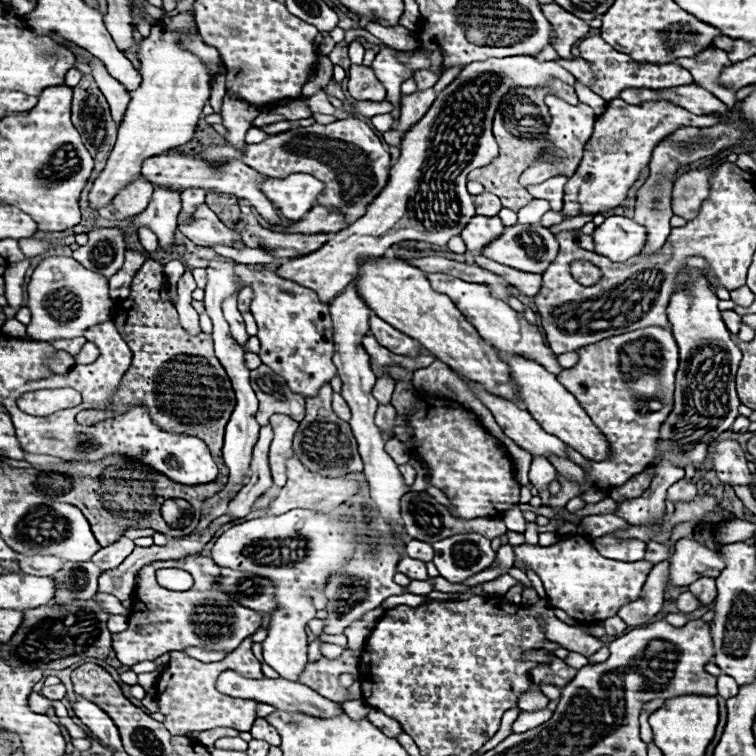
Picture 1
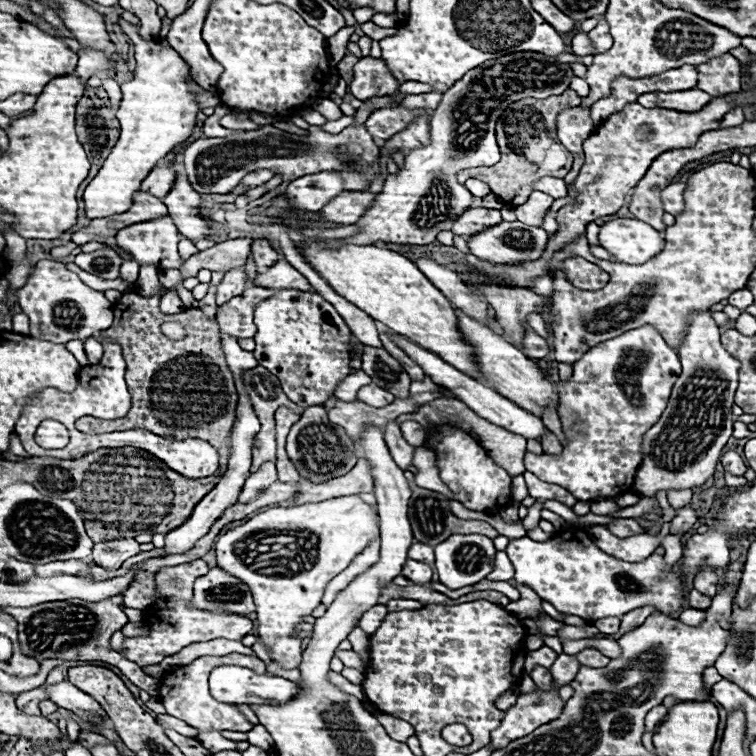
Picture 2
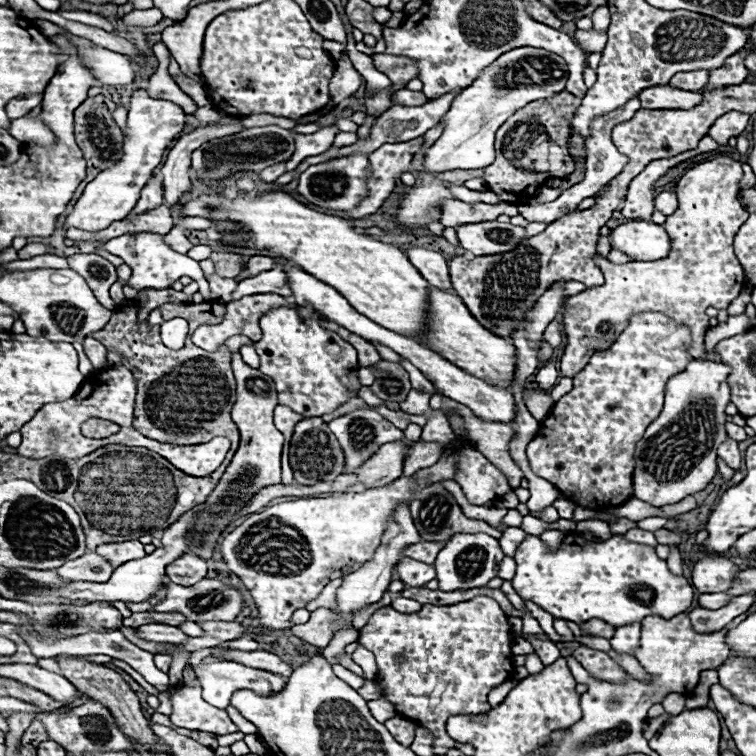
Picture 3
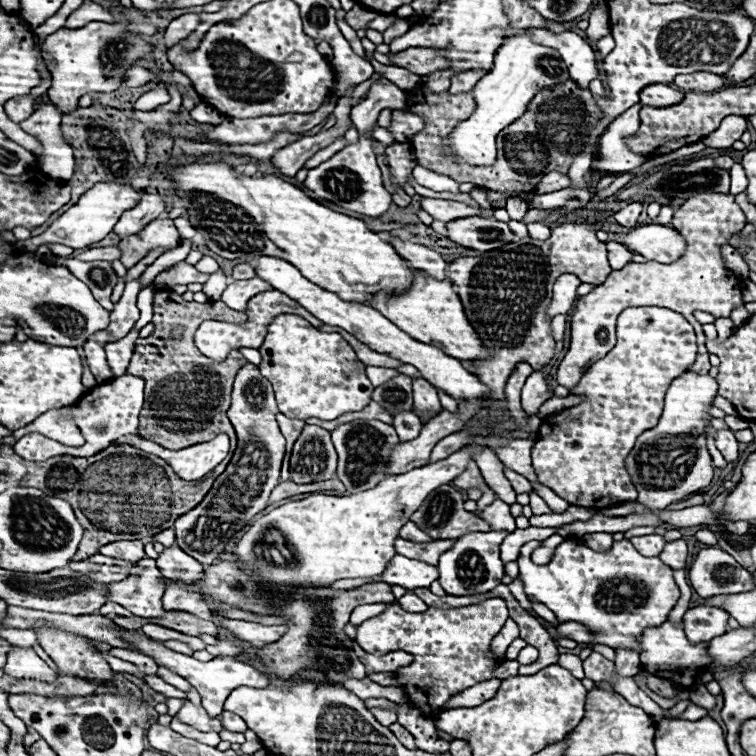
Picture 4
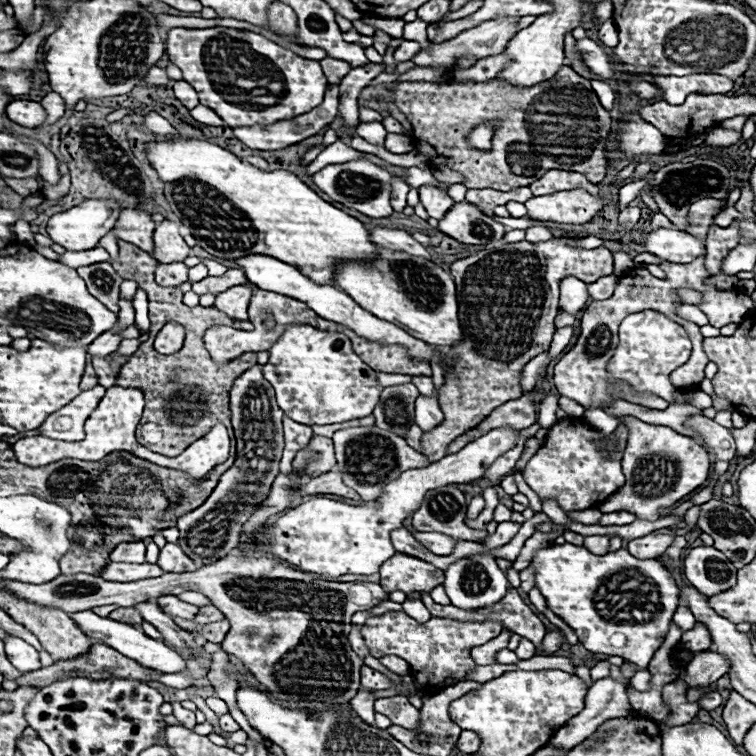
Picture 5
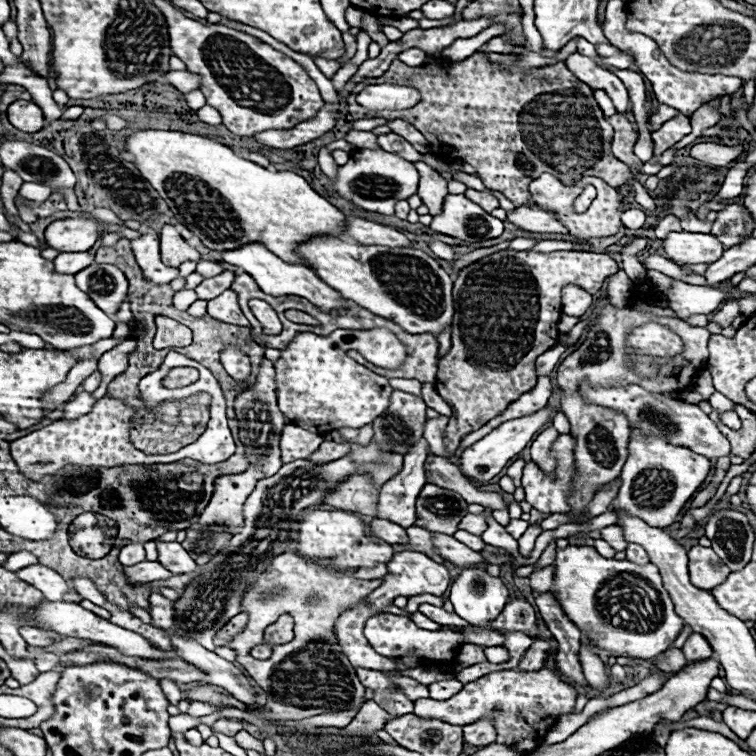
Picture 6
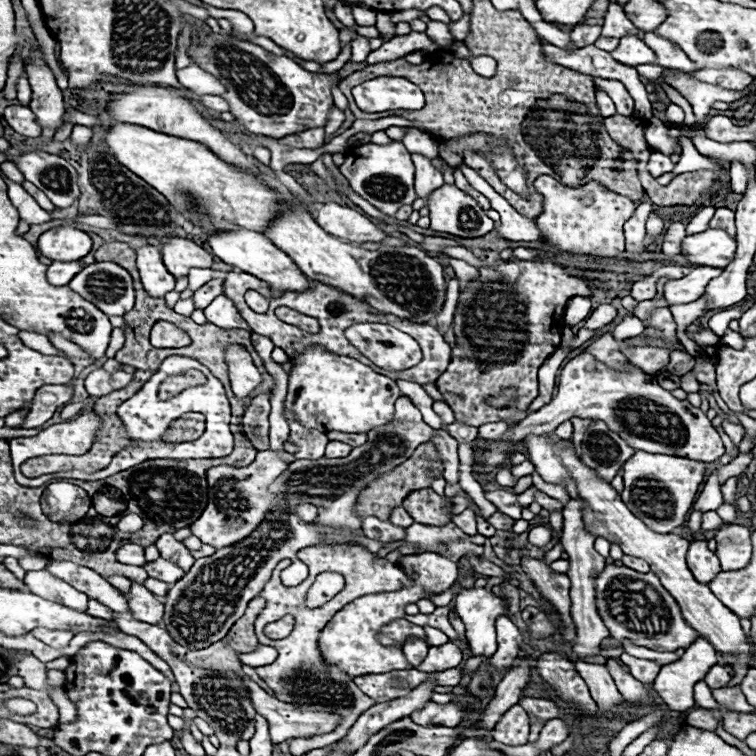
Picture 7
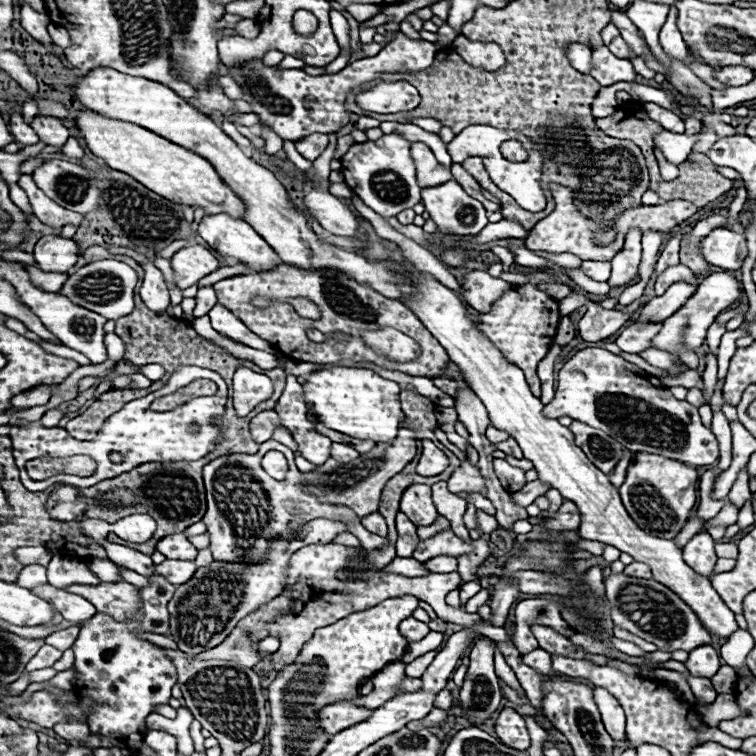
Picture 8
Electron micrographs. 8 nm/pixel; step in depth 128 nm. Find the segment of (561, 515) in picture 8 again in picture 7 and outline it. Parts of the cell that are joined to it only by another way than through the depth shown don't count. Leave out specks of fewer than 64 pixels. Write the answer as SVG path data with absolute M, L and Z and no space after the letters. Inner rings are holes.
M536 470L532 472L532 480L534 480L534 486L536 486L538 490L542 490L542 492L546 492L548 496L552 496L552 498L556 498L556 500L560 500L562 504L566 504L566 502L570 500L570 496L568 496L568 492L566 492L564 484L544 482L544 480L542 480L542 476L538 476L538 474L536 474Z

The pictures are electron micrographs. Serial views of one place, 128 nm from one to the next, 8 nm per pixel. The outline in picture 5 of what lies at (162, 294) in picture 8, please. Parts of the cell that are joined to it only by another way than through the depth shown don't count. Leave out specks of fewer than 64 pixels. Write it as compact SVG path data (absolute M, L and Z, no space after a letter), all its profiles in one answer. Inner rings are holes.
M124 208L120 212L118 224L114 232L120 240L126 240L130 244L136 244L144 252L152 252L152 232L156 228L156 222L152 220L152 214L138 208ZM172 262L172 264L158 264L156 266L156 282L160 286L180 286L182 282L188 282L188 266L184 262Z

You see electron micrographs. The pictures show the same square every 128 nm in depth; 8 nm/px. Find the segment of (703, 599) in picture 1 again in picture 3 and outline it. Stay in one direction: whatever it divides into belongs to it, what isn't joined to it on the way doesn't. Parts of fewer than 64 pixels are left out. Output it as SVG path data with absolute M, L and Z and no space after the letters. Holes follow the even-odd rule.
M708 554L694 566L692 584L698 592L726 592L738 572L738 566L728 558Z

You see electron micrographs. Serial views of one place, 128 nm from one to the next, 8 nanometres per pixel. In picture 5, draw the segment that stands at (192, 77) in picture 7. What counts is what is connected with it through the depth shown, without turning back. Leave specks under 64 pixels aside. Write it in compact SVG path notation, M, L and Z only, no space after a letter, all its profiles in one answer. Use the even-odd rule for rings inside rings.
M156 66L146 72L146 76L142 78L142 82L144 82L144 84L152 84L152 86L160 86L160 84L172 86L172 80L166 76L166 70L156 68Z

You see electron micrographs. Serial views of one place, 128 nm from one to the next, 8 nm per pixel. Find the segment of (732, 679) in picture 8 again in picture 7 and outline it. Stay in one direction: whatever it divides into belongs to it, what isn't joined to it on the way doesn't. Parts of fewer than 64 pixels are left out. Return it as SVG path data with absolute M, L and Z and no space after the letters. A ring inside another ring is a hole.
M712 666L710 670L708 670L708 674L704 676L704 682L710 686L710 688L722 688L722 686L726 686L728 682L730 682L730 672L724 668L724 666Z

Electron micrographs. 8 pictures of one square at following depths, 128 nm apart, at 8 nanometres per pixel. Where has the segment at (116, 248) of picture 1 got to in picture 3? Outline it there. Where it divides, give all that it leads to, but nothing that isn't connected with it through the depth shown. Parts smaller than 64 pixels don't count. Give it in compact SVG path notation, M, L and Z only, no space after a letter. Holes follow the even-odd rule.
M98 254L68 256L68 264L72 270L76 270L76 272L80 272L80 276L84 276L84 280L88 282L88 286L92 288L92 292L96 294L100 304L104 304L108 310L116 308L114 300L108 296L108 288L118 280L114 264L110 264L106 258L102 258Z

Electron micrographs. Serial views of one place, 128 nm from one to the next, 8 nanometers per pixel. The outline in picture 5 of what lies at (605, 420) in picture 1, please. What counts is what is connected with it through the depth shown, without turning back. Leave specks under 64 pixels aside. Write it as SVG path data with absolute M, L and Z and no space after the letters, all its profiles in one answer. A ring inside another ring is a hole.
M642 310L628 314L620 324L618 348L606 364L608 382L616 384L624 380L632 386L632 390L640 394L656 394L672 402L672 394L676 388L670 382L670 374L690 358L690 352L692 342L688 332L680 324L666 318L664 314L656 310ZM562 418L552 428L540 450L530 458L524 468L524 480L540 496L540 500L554 498L562 510L584 510L600 506L608 496L616 494L624 486L624 474L620 460L628 444L628 426L624 422L612 432L616 438L616 450L602 450L602 434L590 426L584 418ZM596 496L596 498L590 498Z

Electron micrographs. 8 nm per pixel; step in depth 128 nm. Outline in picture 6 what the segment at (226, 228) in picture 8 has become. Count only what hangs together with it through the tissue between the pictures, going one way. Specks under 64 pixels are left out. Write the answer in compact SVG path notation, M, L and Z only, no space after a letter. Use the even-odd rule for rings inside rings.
M248 244L238 250L222 252L222 258L228 264L244 268L244 272L250 274L256 280L256 284L270 296L288 296L288 294L302 296L308 302L312 302L316 308L320 308L322 312L338 312L340 308L348 306L348 300L342 298L336 290L332 290L328 284L324 284L324 280L320 280L310 268L306 268L302 264L288 264L288 262L280 260L276 254L268 252L268 248L264 248L260 244Z

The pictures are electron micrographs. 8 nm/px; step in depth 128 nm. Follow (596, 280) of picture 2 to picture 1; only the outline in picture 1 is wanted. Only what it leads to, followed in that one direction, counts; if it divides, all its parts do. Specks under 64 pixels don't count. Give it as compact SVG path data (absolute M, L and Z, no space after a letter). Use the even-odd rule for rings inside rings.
M574 262L572 276L576 276L576 282L586 286L586 284L596 284L596 280L600 280L602 272L596 266L592 266L590 262Z

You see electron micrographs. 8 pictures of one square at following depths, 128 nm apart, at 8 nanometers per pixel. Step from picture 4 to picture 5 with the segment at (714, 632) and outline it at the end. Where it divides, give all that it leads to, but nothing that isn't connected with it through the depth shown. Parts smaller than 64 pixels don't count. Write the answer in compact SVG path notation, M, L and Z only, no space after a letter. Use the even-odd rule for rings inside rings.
M696 622L692 630L686 630L682 634L682 646L688 648L690 652L704 652L712 646L710 642L710 632L702 622Z

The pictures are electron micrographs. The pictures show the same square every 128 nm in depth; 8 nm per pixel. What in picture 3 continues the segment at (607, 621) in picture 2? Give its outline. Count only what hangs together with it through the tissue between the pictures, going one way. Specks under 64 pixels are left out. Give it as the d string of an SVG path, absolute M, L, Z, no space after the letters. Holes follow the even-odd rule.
M596 618L580 624L580 628L590 632L590 634L594 634L594 636L604 636L604 638L610 638L614 634L614 626L612 624L604 622L604 620L596 620Z

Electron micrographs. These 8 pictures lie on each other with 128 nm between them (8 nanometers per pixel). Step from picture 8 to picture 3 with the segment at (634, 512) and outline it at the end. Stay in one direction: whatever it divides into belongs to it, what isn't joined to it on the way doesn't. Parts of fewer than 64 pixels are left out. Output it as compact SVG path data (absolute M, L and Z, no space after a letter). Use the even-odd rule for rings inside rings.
M704 352L704 360L692 360L686 370L668 380L662 414L648 426L636 446L634 498L652 506L680 502L682 498L704 490L718 472L718 446L726 434L726 404L730 402L728 386L730 366L716 352Z

